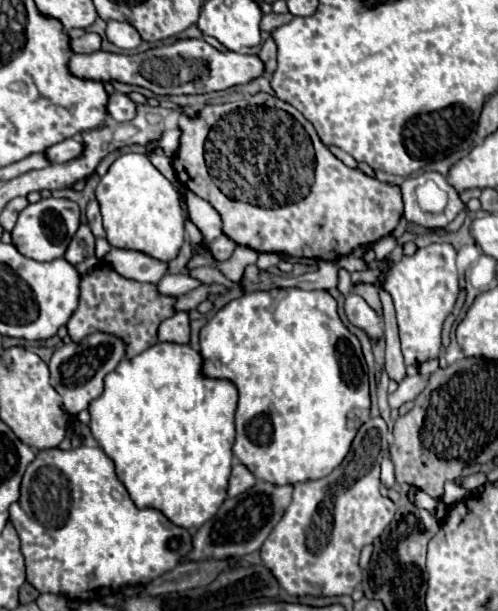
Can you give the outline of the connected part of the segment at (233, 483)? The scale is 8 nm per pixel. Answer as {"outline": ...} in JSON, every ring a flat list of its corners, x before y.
{"outline":[[234,462,230,484,228,484,228,496,238,496,238,494,246,492,248,488,254,486,254,482,256,482,256,478,252,478,252,474,248,474,248,468,240,466,240,462]]}

